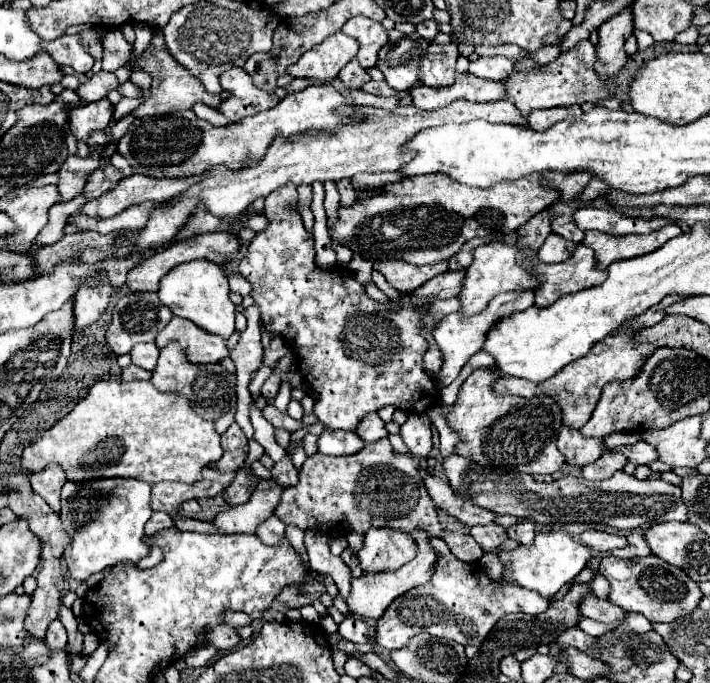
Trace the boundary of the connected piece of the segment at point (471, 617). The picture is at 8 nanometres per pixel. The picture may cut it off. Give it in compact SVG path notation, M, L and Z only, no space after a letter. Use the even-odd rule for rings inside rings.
M430 537L430 547L438 553L432 579L426 585L396 597L396 601L390 603L390 609L386 609L386 613L376 621L376 643L384 649L400 649L418 633L448 637L462 645L478 647L500 617L511 613L538 615L548 609L548 599L542 599L538 593L506 581L496 583L478 563L464 563L456 559L440 537Z

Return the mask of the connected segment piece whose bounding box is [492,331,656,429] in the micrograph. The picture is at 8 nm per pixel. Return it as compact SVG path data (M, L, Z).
M626 331L620 335L608 335L602 341L597 342L584 357L566 365L566 369L562 369L562 373L556 373L554 377L550 377L550 381L530 383L526 379L500 377L492 385L492 393L498 393L500 397L516 395L516 397L526 397L526 399L548 395L554 401L558 401L558 405L562 409L562 423L566 427L580 429L590 419L590 415L600 399L602 387L614 379L626 381L626 379L634 377L634 373L640 369L644 359L656 349L654 345L632 345L630 337L634 337L632 331Z

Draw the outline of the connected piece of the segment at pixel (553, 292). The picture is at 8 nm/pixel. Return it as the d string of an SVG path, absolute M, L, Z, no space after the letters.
M578 245L574 255L564 263L538 263L534 273L540 279L540 287L536 289L538 307L548 307L568 293L602 285L606 279L606 271L594 267L594 251L586 245Z

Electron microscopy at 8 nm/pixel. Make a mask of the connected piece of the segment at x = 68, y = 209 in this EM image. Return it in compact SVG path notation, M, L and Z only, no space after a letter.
M74 197L72 201L68 203L62 203L62 205L54 205L54 209L50 209L50 217L48 217L48 223L46 223L46 229L42 229L42 233L38 233L38 237L32 241L34 247L44 247L44 245L50 245L54 241L58 241L60 237L64 237L64 225L66 225L66 219L70 215L76 213L76 209L80 209L86 201L82 197Z

